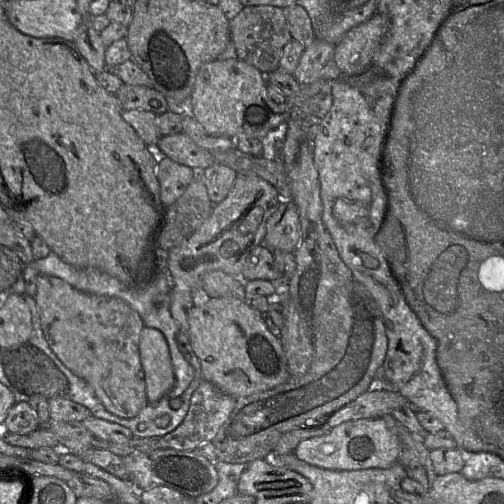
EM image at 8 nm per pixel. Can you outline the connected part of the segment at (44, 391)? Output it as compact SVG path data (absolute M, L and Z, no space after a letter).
M23 344L1 351L2 363L9 381L21 392L41 395L48 401L68 398L69 383L55 363L41 350Z

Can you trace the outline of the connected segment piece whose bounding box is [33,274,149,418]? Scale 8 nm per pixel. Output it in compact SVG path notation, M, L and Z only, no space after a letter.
M48 275L37 277L36 302L43 335L58 359L75 375L84 379L96 397L112 414L120 418L133 418L149 403L144 371L139 355L142 318L124 301L106 296L80 292L64 280Z

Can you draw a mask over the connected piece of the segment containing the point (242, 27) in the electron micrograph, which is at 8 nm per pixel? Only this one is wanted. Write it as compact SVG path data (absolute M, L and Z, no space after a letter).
M247 5L229 20L231 42L239 59L258 68L267 75L280 68L284 46L292 39L284 10L271 5Z

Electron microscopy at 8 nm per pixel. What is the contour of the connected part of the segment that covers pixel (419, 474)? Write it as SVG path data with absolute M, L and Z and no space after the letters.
M385 415L381 418L399 441L398 463L403 466L407 477L420 483L424 493L430 492L436 474L430 463L430 450L425 447L423 439L415 436L392 415Z

